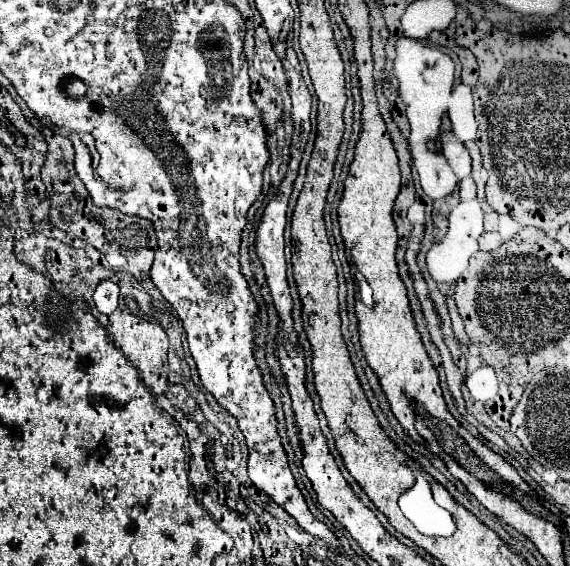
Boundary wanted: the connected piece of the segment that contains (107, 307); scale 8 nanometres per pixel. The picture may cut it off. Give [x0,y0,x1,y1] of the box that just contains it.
[94,279,118,315]

